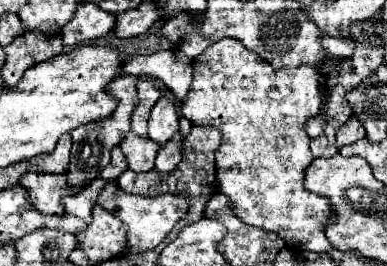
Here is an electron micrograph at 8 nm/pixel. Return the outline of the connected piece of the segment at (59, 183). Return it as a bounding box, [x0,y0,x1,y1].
[20,172,78,214]

